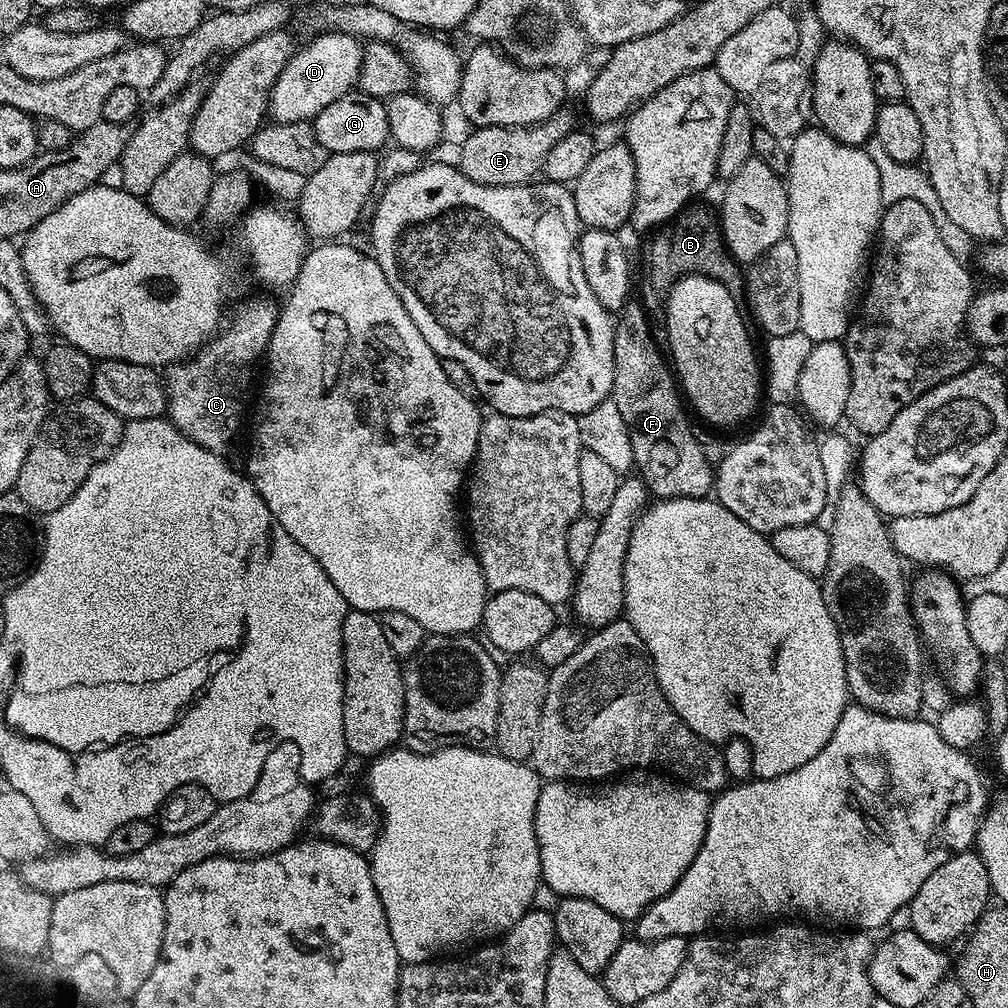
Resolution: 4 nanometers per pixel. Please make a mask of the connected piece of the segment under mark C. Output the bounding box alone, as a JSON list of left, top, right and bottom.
[166,296,281,453]

